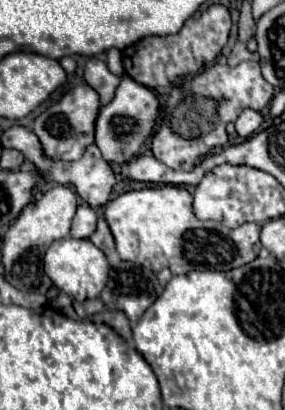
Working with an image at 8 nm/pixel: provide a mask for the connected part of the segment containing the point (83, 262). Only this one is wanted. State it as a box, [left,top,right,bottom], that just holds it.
[43,238,109,302]

